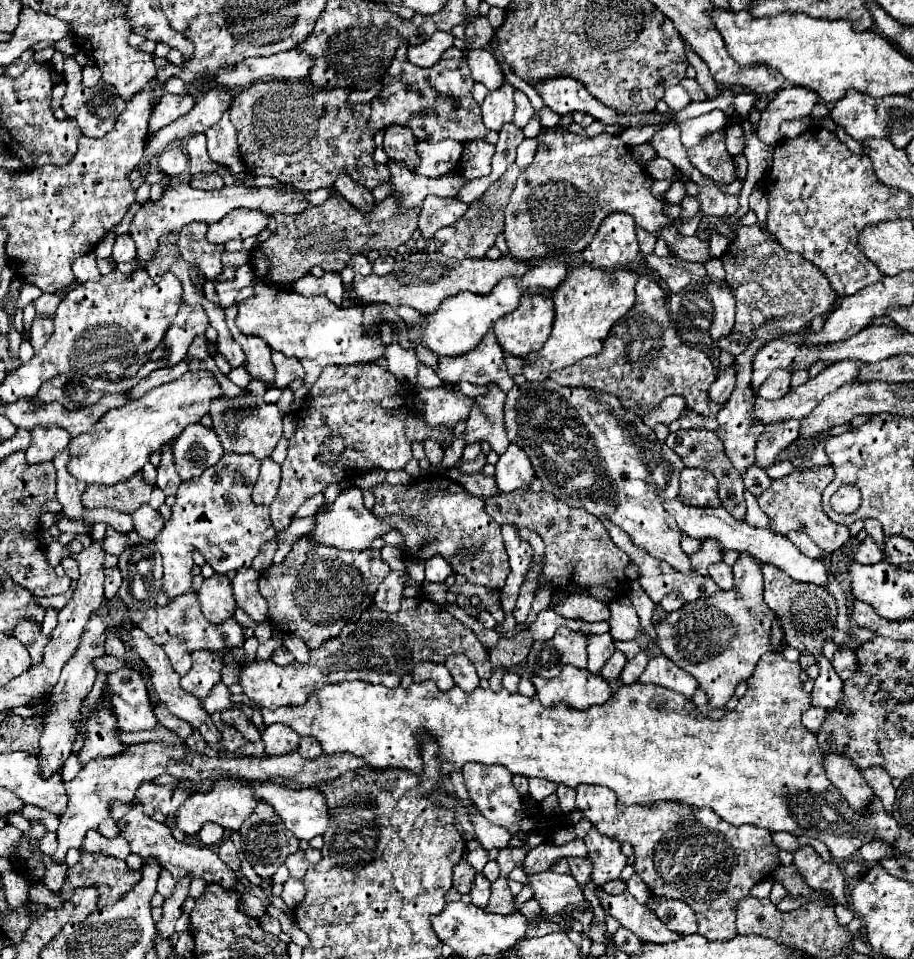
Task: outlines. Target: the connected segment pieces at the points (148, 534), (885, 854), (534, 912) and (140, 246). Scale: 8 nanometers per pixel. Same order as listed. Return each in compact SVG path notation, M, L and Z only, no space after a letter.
M145 504L137 512L133 512L133 522L135 522L135 530L145 540L153 540L165 524L159 510L153 510L149 504Z
M869 842L865 846L861 846L859 850L859 858L863 858L865 862L879 862L883 858L891 858L893 856L893 848L885 846L883 842Z
M529 898L529 900L519 908L519 912L521 912L521 914L525 914L527 918L531 918L531 920L537 920L537 918L539 918L539 914L541 914L541 906L539 906L539 902L537 902L537 900Z
M175 184L169 190L165 190L165 194L157 202L147 200L131 220L129 234L137 244L137 258L141 262L141 268L145 268L147 260L153 258L153 252L157 250L159 236L163 236L167 232L179 232L189 222L213 224L237 208L255 208L255 210L263 210L267 214L283 212L283 214L299 216L309 208L309 204L307 204L305 196L301 196L297 192L289 192L289 190L277 190L277 188L245 188L245 186L229 188L229 186L225 186L223 190L205 192L205 190L195 190L189 184Z

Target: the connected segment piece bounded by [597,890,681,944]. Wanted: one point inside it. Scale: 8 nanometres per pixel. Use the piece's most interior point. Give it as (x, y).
(639, 919)

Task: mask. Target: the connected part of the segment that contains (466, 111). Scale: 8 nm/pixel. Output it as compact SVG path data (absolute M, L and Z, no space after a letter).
M401 42L395 58L385 74L385 88L377 98L371 100L371 122L369 126L377 132L389 124L401 124L413 130L417 140L439 142L453 138L457 142L481 140L487 134L485 124L481 122L481 108L473 100L473 76L465 58L439 60L431 68L419 68L407 60L407 46Z

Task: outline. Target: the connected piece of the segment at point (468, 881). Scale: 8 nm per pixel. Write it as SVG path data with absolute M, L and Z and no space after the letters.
M461 860L455 868L453 868L453 886L461 892L461 894L467 894L471 890L471 884L473 884L473 878L475 878L475 870L469 866L467 860Z

